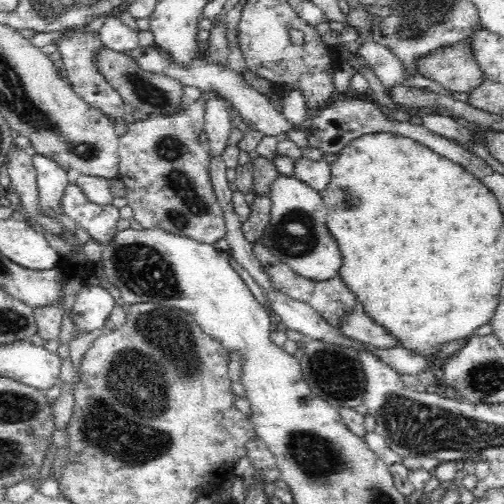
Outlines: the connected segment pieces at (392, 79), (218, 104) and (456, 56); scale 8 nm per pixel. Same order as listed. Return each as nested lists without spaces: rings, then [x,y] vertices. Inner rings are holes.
[[[373,40],[360,41],[360,57],[370,64],[376,77],[382,81],[384,87],[394,87],[405,82],[405,71],[401,62],[397,60],[384,46],[378,45]]]
[[[221,97],[207,102],[207,114],[205,115],[206,147],[207,153],[212,158],[224,154],[224,150],[228,146],[228,136],[234,128],[227,105]]]
[[[459,43],[436,50],[419,60],[419,72],[444,89],[470,93],[483,85],[484,72],[469,44]]]

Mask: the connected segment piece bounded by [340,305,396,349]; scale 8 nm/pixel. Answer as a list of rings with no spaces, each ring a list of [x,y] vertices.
[[[356,305],[353,311],[344,315],[340,322],[342,335],[350,337],[359,343],[366,343],[372,347],[383,349],[394,348],[394,338],[389,336],[376,322],[365,313],[365,310]]]

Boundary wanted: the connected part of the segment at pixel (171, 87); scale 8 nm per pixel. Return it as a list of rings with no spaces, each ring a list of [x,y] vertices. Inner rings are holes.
[[[102,46],[96,54],[96,69],[98,73],[106,79],[117,94],[124,99],[124,103],[147,113],[148,115],[170,115],[180,111],[182,104],[183,90],[185,87],[174,78],[164,74],[153,74],[145,72],[138,67],[138,64],[124,52],[115,52]]]

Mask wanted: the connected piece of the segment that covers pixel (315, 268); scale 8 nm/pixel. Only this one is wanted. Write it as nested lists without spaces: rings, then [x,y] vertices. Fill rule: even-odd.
[[[279,174],[272,184],[270,199],[271,218],[263,234],[263,245],[301,277],[318,282],[338,277],[341,252],[327,227],[328,209],[321,194],[298,178]]]

